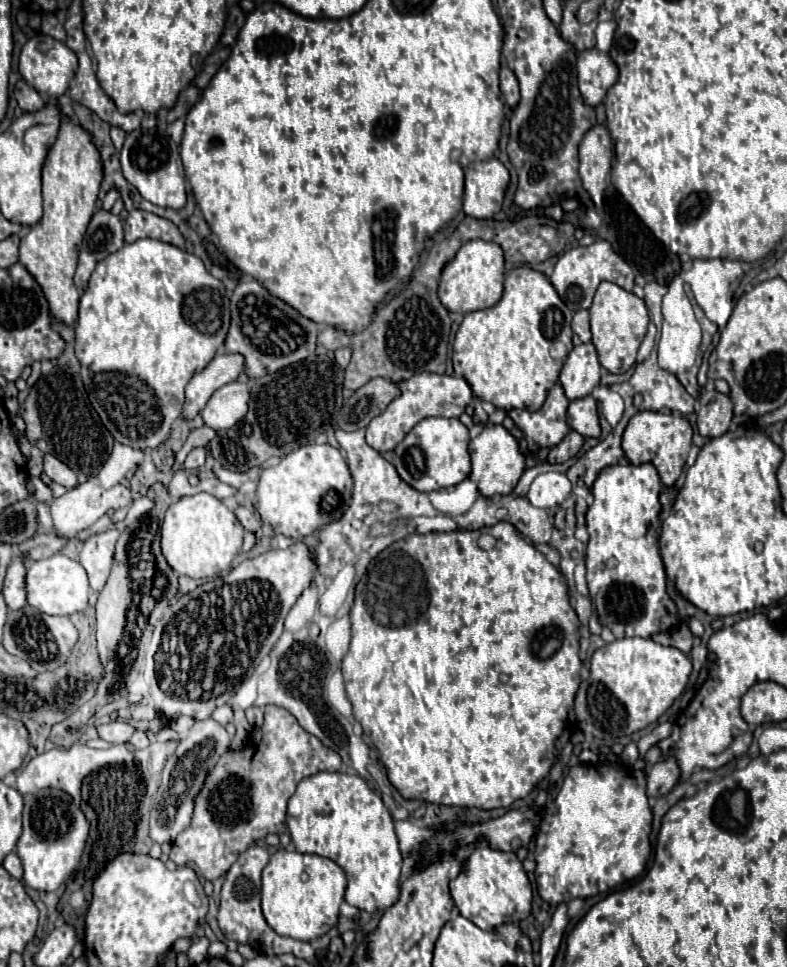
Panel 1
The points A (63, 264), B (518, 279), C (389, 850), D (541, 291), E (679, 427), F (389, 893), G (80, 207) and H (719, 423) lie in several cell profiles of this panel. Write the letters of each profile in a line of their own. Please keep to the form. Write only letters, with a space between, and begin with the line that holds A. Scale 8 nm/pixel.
A G
B D
C F
E
H

